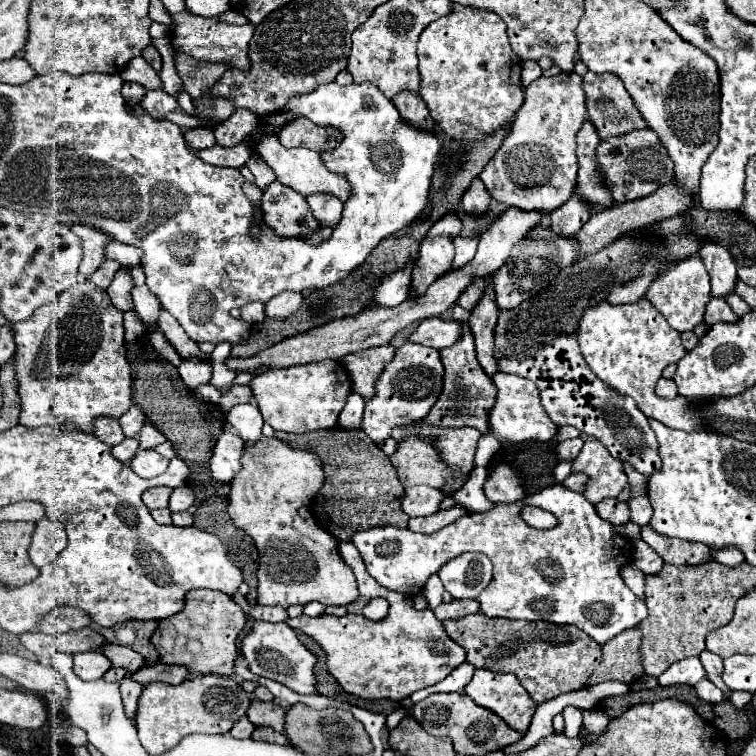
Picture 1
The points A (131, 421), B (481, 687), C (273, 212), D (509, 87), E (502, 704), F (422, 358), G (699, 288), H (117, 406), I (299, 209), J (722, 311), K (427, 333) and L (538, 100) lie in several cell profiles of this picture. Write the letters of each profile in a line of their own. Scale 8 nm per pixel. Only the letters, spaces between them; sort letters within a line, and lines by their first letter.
A
B E
C I
D
F
G
H
J
K
L

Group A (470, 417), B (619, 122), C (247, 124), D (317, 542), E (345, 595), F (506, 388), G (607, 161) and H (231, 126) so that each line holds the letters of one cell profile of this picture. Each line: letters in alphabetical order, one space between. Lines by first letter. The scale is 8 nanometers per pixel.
A
B
C H
D E
F
G

